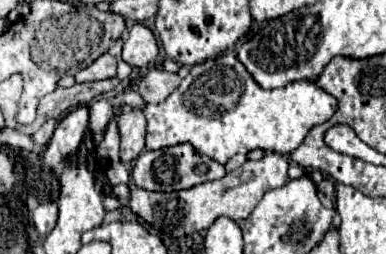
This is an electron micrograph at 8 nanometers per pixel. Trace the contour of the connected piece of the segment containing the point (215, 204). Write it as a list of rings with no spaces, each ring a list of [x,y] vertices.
[[[269,152],[261,160],[247,160],[241,168],[225,174],[219,180],[203,182],[189,190],[179,190],[179,192],[171,192],[171,194],[151,192],[151,190],[143,190],[143,188],[135,186],[133,180],[129,178],[127,168],[121,162],[115,162],[107,170],[107,178],[109,178],[111,186],[117,186],[117,184],[129,186],[129,208],[151,230],[155,230],[161,236],[183,238],[183,236],[191,236],[195,232],[207,230],[219,216],[227,216],[231,220],[247,218],[253,212],[253,208],[259,204],[259,200],[263,198],[265,192],[269,192],[273,188],[281,188],[287,182],[287,168],[289,168],[287,156]]]

